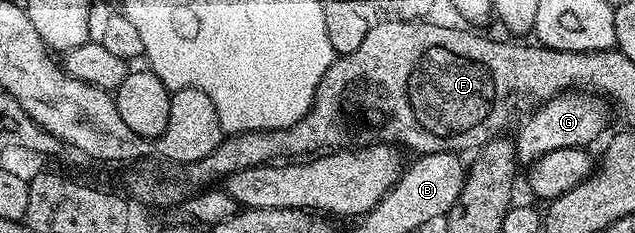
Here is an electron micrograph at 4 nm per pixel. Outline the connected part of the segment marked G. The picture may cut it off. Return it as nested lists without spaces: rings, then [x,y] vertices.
[[[566,90],[548,97],[529,116],[529,121],[515,135],[517,158],[522,165],[532,165],[543,154],[564,148],[585,148],[601,136],[609,124],[609,108],[606,97],[584,90]]]

